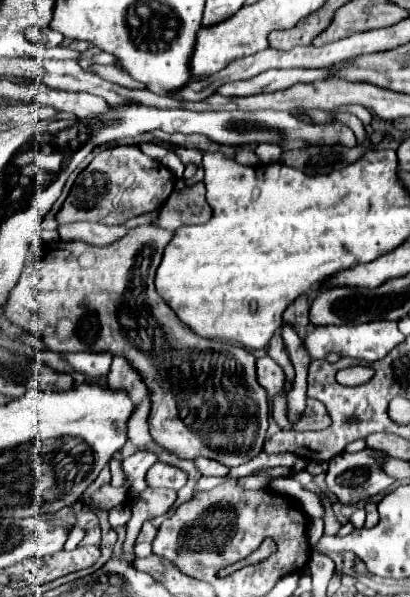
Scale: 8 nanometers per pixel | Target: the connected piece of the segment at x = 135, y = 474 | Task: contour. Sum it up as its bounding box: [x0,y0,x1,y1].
[123,451,157,493]

